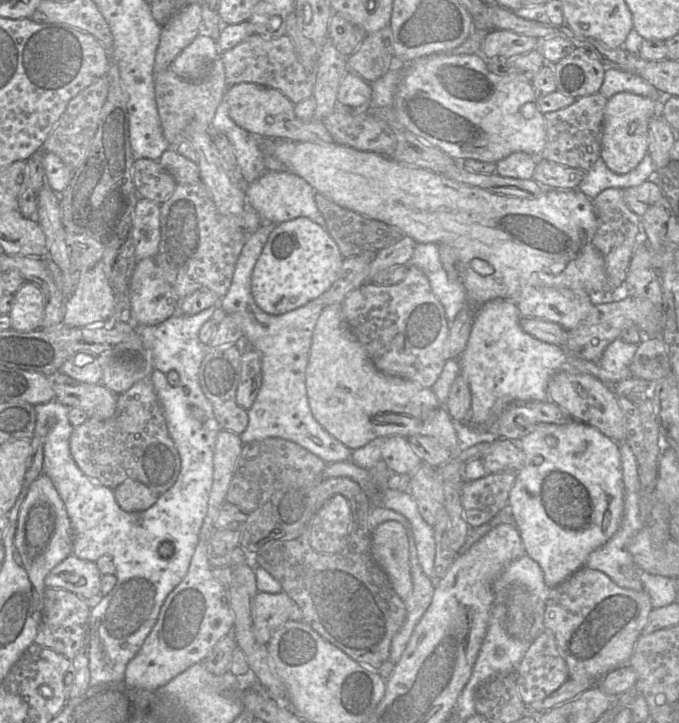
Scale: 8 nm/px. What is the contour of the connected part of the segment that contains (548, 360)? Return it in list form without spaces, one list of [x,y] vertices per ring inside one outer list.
[[[492,300],[482,305],[475,313],[467,345],[458,358],[460,374],[468,381],[471,391],[469,425],[475,430],[484,430],[502,411],[515,401],[549,401],[547,387],[549,380],[559,371],[569,370],[589,374],[610,386],[617,382],[634,378],[630,365],[638,344],[627,343],[620,338],[612,342],[601,358],[591,362],[571,356],[563,347],[542,342],[526,333],[521,326],[521,313],[514,301]]]

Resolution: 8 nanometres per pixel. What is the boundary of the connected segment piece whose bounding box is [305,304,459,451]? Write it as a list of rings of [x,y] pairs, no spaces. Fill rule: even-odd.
[[[341,304],[325,306],[312,334],[309,361],[306,368],[306,390],[311,412],[317,422],[351,450],[365,446],[378,437],[425,435],[436,438],[450,451],[459,447],[455,422],[446,405],[441,404],[430,388],[415,382],[383,373],[370,360],[362,344],[348,326]]]

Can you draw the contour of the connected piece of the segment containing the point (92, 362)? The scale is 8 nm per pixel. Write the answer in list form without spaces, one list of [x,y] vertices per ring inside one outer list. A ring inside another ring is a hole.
[[[89,350],[75,353],[61,365],[58,371],[79,383],[99,384],[103,377],[100,355]]]

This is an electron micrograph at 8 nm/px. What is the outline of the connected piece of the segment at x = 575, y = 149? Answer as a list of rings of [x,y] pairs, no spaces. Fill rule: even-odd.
[[[595,93],[576,98],[575,102],[565,108],[544,114],[546,130],[546,147],[541,157],[558,164],[588,171],[600,157],[602,127],[604,110],[607,98],[602,94]]]

